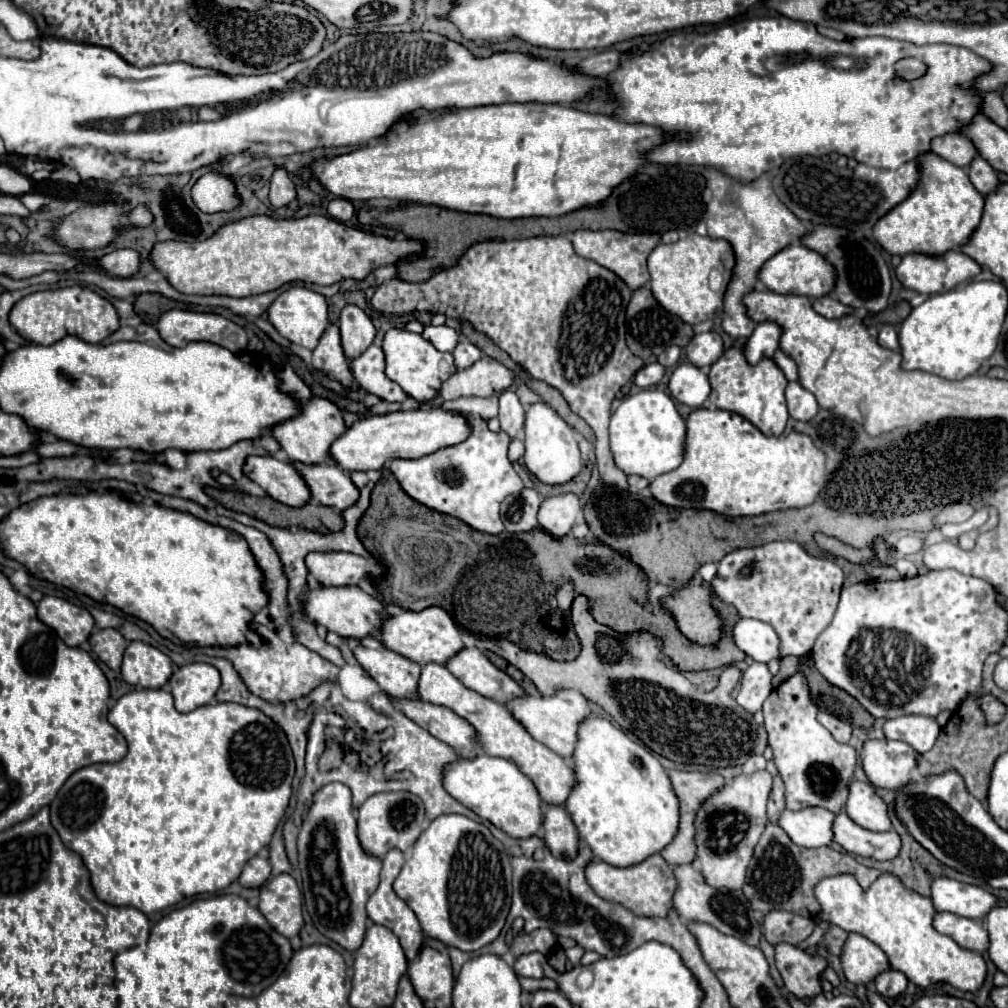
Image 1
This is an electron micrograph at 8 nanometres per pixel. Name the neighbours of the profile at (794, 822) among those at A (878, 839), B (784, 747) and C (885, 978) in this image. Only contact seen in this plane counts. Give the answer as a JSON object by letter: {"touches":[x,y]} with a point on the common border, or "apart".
{"A":{"touches":[831,829]},"B":{"touches":[811,806]},"C":"apart"}

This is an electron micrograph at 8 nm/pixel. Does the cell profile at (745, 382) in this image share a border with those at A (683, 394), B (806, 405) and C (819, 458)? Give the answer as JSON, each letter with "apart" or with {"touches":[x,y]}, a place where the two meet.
{"A":{"touches":[710,388]},"B":{"touches":[785,400]},"C":{"touches":[747,420]}}

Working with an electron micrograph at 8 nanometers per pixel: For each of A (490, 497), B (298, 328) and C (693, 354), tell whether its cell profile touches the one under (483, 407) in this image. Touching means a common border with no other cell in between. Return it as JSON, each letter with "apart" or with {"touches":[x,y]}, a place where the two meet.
{"A":{"touches":[477,415]},"B":"apart","C":"apart"}

